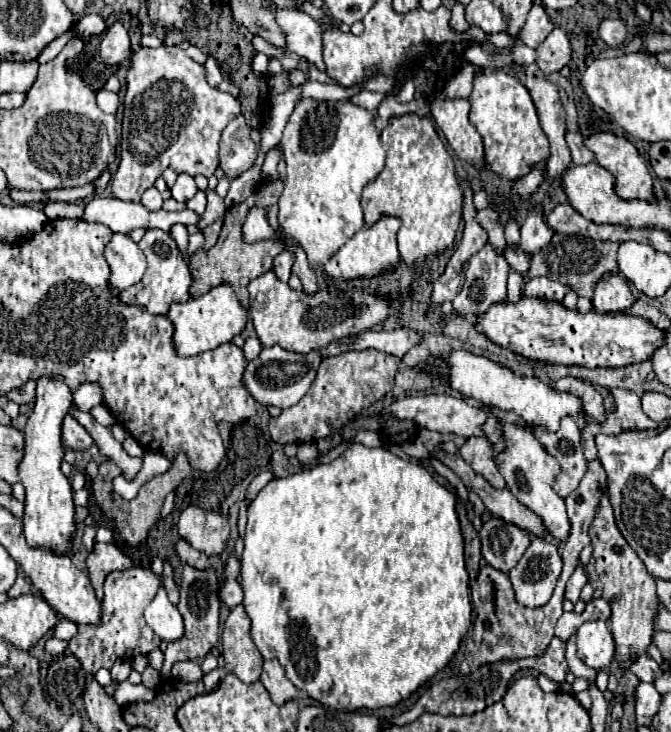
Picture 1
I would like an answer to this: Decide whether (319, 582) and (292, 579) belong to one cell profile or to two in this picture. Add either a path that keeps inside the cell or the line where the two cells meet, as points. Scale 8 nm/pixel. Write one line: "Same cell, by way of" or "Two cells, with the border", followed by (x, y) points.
Same cell, by way of (305, 577)

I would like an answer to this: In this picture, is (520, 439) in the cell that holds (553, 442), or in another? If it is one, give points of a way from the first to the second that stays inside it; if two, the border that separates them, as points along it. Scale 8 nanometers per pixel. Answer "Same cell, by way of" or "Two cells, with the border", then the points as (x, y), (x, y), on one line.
Two cells, with the border (518, 424), (521, 428), (530, 431), (540, 442), (540, 445), (543, 445), (544, 449), (560, 463), (560, 473), (556, 475), (554, 482)

